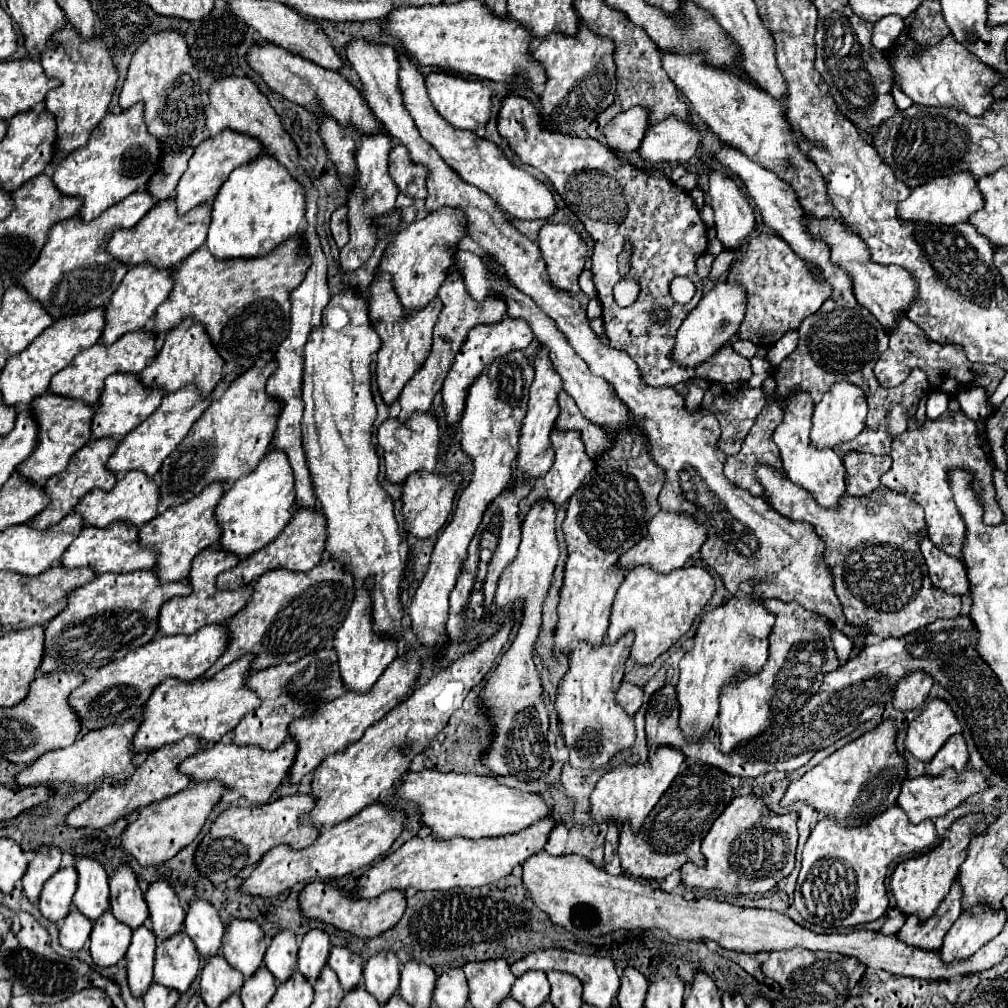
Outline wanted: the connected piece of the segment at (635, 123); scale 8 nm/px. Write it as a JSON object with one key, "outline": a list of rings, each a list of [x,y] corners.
{"outline":[[[632,107],[616,115],[602,131],[608,149],[618,151],[618,155],[628,155],[640,147],[640,141],[648,129],[648,111],[642,107]]]}

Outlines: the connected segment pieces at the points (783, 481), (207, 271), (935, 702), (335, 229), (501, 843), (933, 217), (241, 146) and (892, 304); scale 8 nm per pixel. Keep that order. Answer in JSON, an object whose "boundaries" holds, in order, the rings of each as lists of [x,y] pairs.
{"boundaries":[[[[758,467],[756,477],[766,489],[768,503],[778,513],[810,523],[816,535],[824,539],[824,561],[832,571],[834,591],[848,625],[866,623],[874,635],[886,639],[904,637],[940,617],[960,615],[960,597],[948,595],[930,583],[920,553],[920,539],[928,533],[924,511],[916,501],[878,487],[864,497],[842,495],[836,509],[824,509],[808,491],[772,467]]],[[[300,235],[284,241],[274,253],[262,257],[262,259],[216,259],[210,255],[210,251],[202,245],[196,249],[188,259],[180,263],[172,271],[174,287],[168,295],[168,299],[158,307],[154,315],[152,335],[164,335],[170,333],[174,327],[178,327],[184,319],[194,319],[206,327],[206,333],[220,353],[220,357],[226,363],[236,363],[244,369],[252,367],[260,357],[270,361],[274,357],[276,347],[284,341],[290,327],[290,301],[288,293],[298,287],[298,283],[304,279],[304,273],[308,269],[308,257],[300,255]]],[[[932,699],[926,703],[922,713],[908,725],[906,751],[910,751],[918,761],[930,763],[938,749],[960,731],[962,727],[950,705],[940,699]]],[[[338,207],[332,213],[332,221],[330,221],[330,229],[332,229],[332,237],[338,245],[338,249],[342,249],[348,243],[348,207]]],[[[540,819],[532,827],[518,831],[514,835],[504,837],[490,837],[490,839],[434,839],[434,837],[412,837],[400,849],[392,851],[368,871],[364,871],[358,881],[356,889],[352,891],[354,897],[366,899],[376,897],[384,891],[398,889],[406,891],[410,887],[418,891],[436,891],[436,889],[454,889],[454,887],[480,887],[492,881],[506,877],[516,865],[526,861],[530,855],[538,853],[546,845],[546,837],[554,827],[552,819]]],[[[960,171],[956,175],[934,179],[932,183],[924,183],[912,189],[910,197],[900,203],[900,219],[904,221],[926,221],[926,223],[942,223],[942,225],[956,225],[968,221],[972,213],[984,207],[984,199],[978,191],[978,181],[968,175],[968,171]]],[[[224,131],[208,141],[202,141],[196,147],[196,153],[192,155],[192,159],[188,161],[188,169],[184,171],[184,175],[180,177],[180,183],[176,187],[176,205],[178,205],[178,213],[186,215],[190,209],[198,207],[198,205],[208,205],[214,201],[220,185],[224,183],[224,179],[228,179],[228,175],[240,167],[240,165],[248,165],[252,163],[256,157],[260,157],[262,153],[262,145],[260,141],[236,133],[236,131]]],[[[808,215],[806,227],[816,239],[820,239],[828,245],[832,265],[840,267],[852,279],[852,289],[854,289],[856,301],[862,307],[866,307],[886,327],[886,331],[890,331],[898,319],[896,315],[904,313],[908,309],[908,303],[912,303],[912,299],[916,297],[914,277],[904,267],[872,263],[870,251],[862,243],[862,239],[856,233],[848,231],[848,227],[844,227],[844,223],[840,223],[838,219],[816,219],[816,217]]]]}

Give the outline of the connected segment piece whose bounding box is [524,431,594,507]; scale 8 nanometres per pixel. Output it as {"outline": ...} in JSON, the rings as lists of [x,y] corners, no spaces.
{"outline":[[[552,431],[550,443],[552,443],[552,449],[554,449],[554,465],[550,467],[550,471],[544,477],[540,477],[534,483],[524,507],[532,505],[536,501],[542,501],[542,499],[554,503],[556,507],[566,505],[570,501],[570,497],[574,495],[574,491],[580,487],[582,479],[594,469],[594,461],[588,459],[584,445],[580,441],[580,433],[576,433],[576,431]]]}

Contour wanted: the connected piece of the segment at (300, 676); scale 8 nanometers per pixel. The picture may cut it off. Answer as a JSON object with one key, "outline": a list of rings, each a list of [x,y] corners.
{"outline":[[[314,651],[312,655],[306,655],[296,663],[282,663],[264,671],[256,671],[246,679],[246,687],[254,691],[262,703],[254,713],[242,717],[242,721],[234,729],[232,743],[240,747],[254,745],[268,751],[284,743],[284,739],[288,737],[288,723],[304,715],[314,715],[324,703],[338,699],[346,691],[338,673],[338,661],[334,651]]]}

